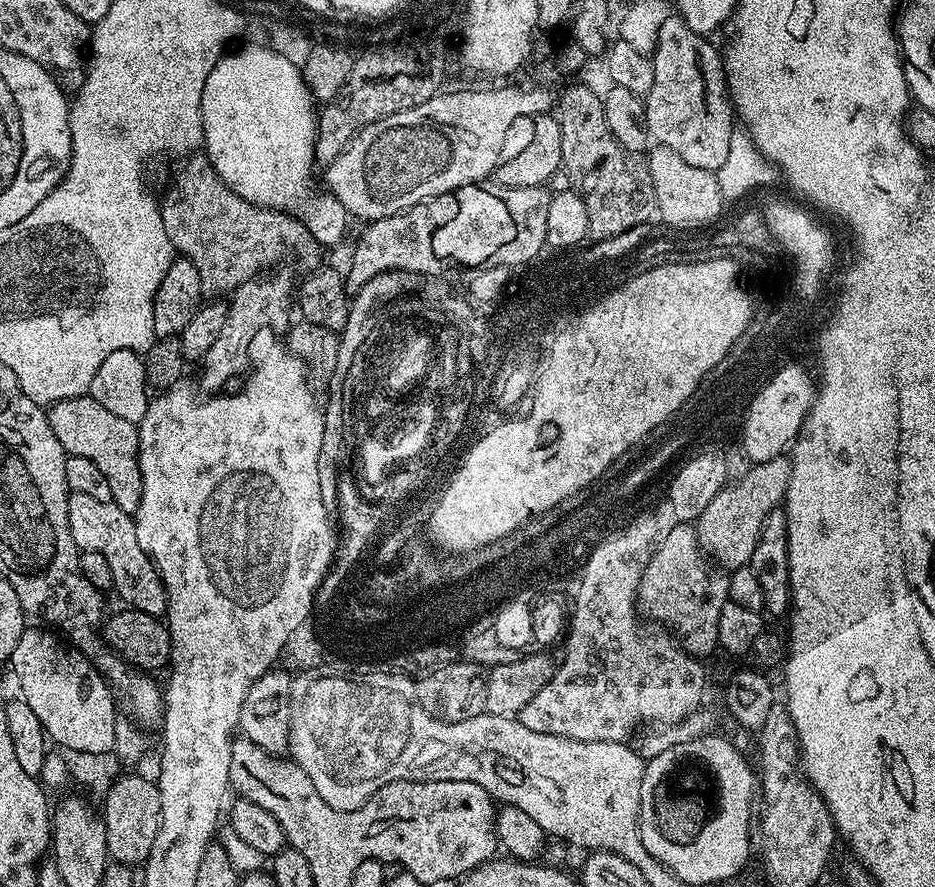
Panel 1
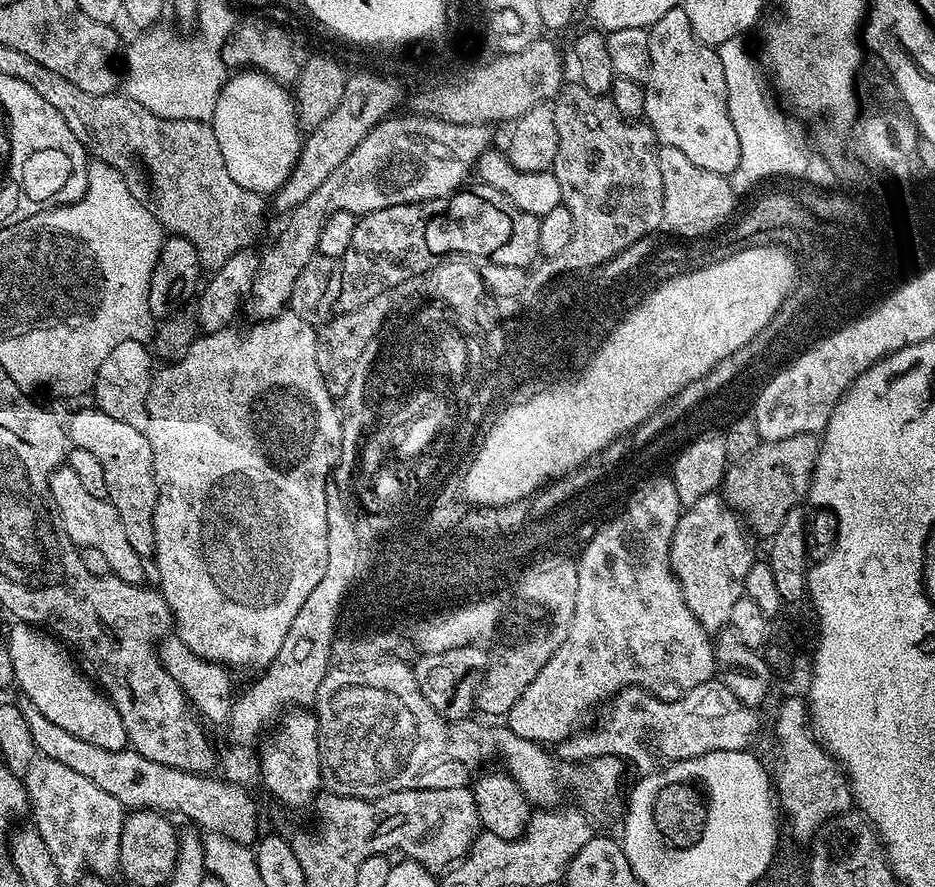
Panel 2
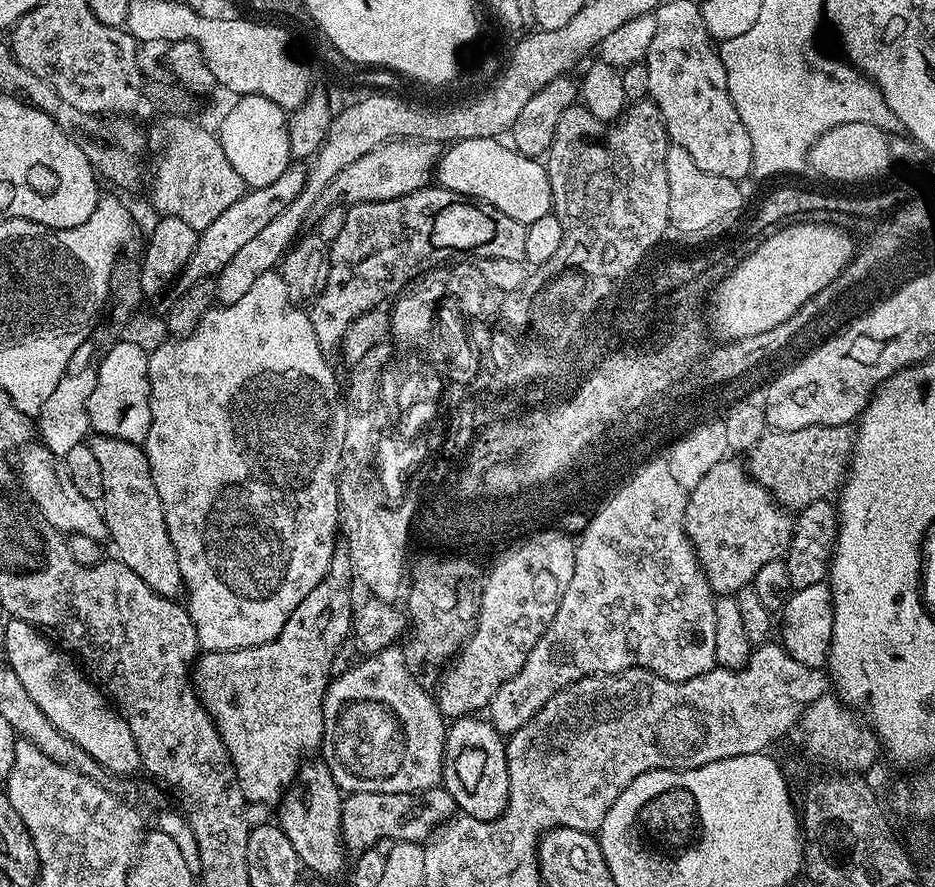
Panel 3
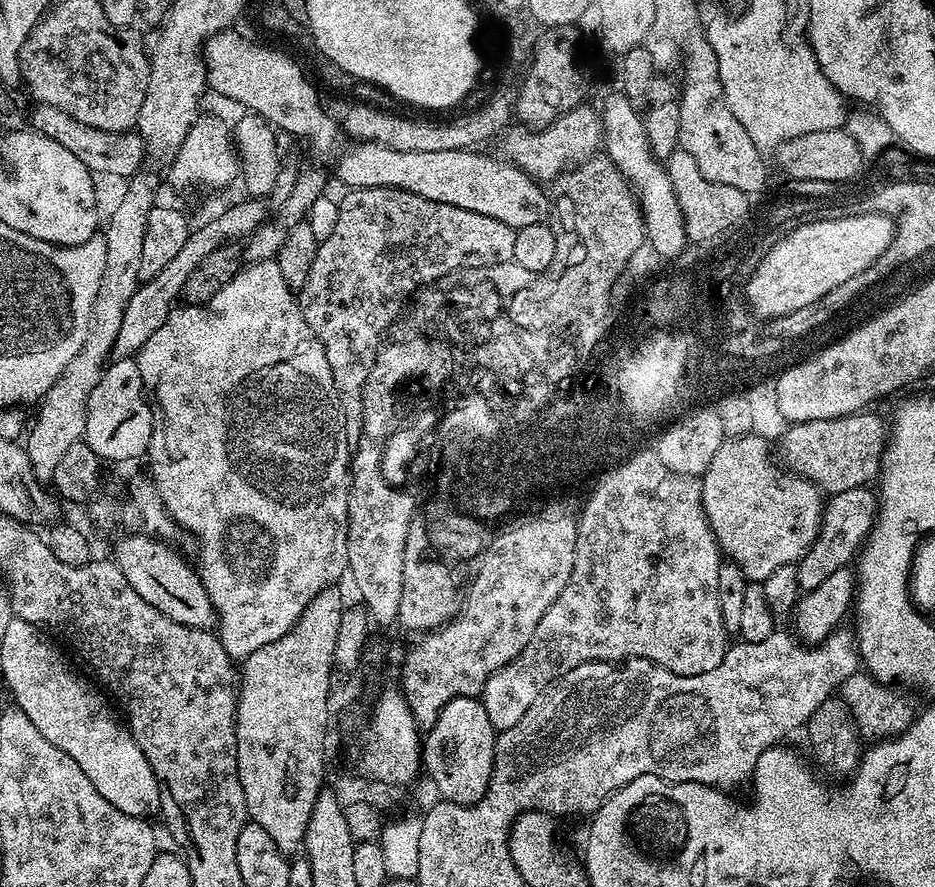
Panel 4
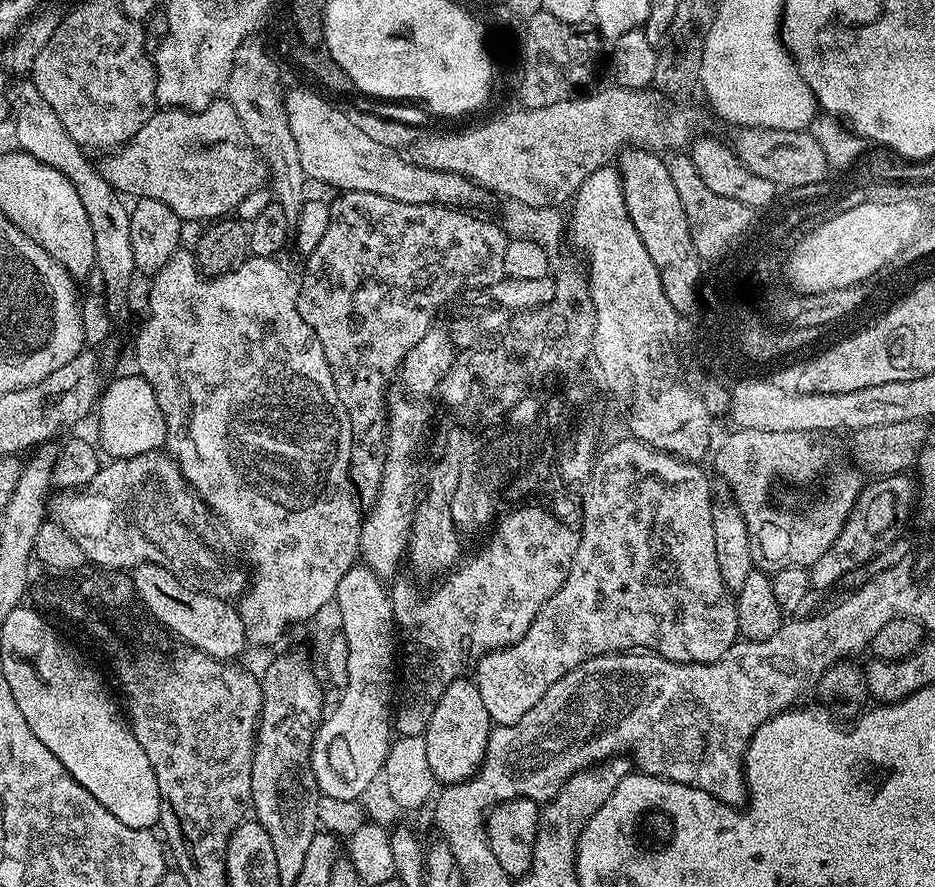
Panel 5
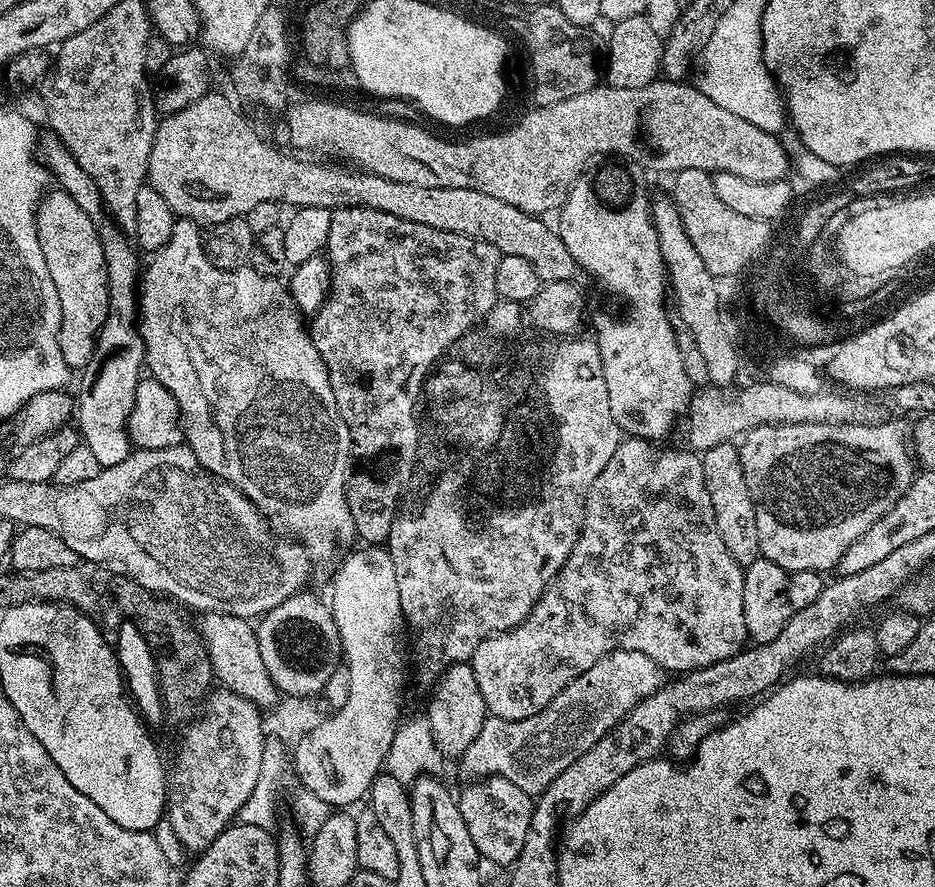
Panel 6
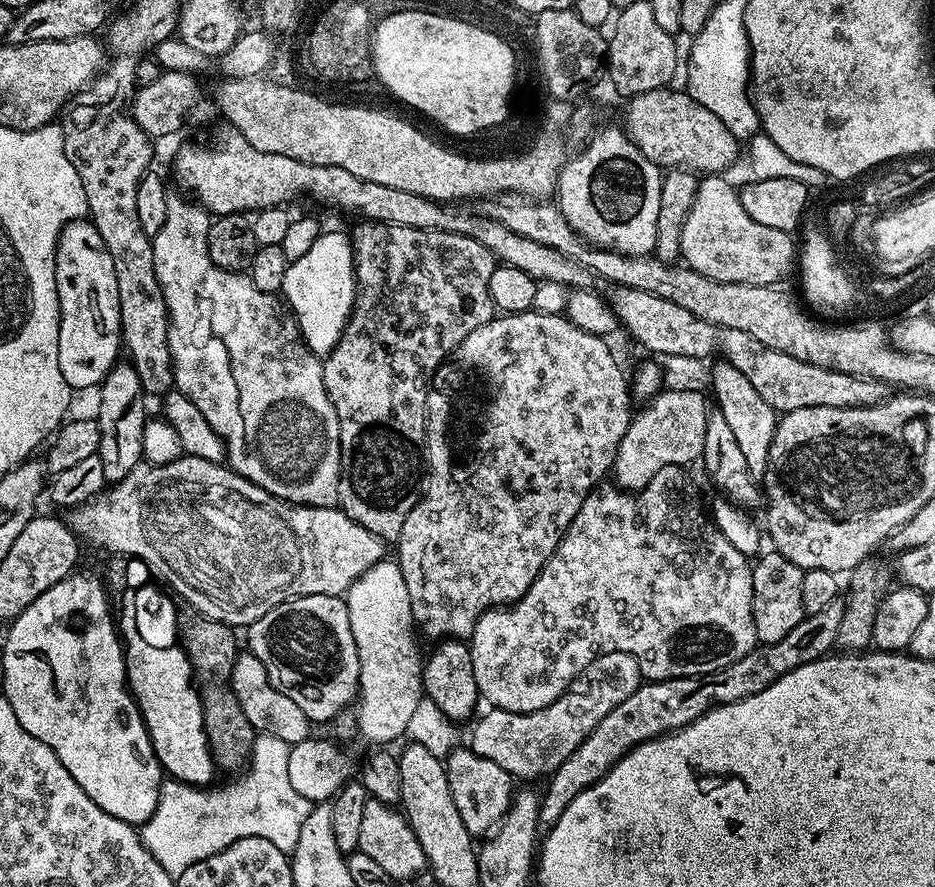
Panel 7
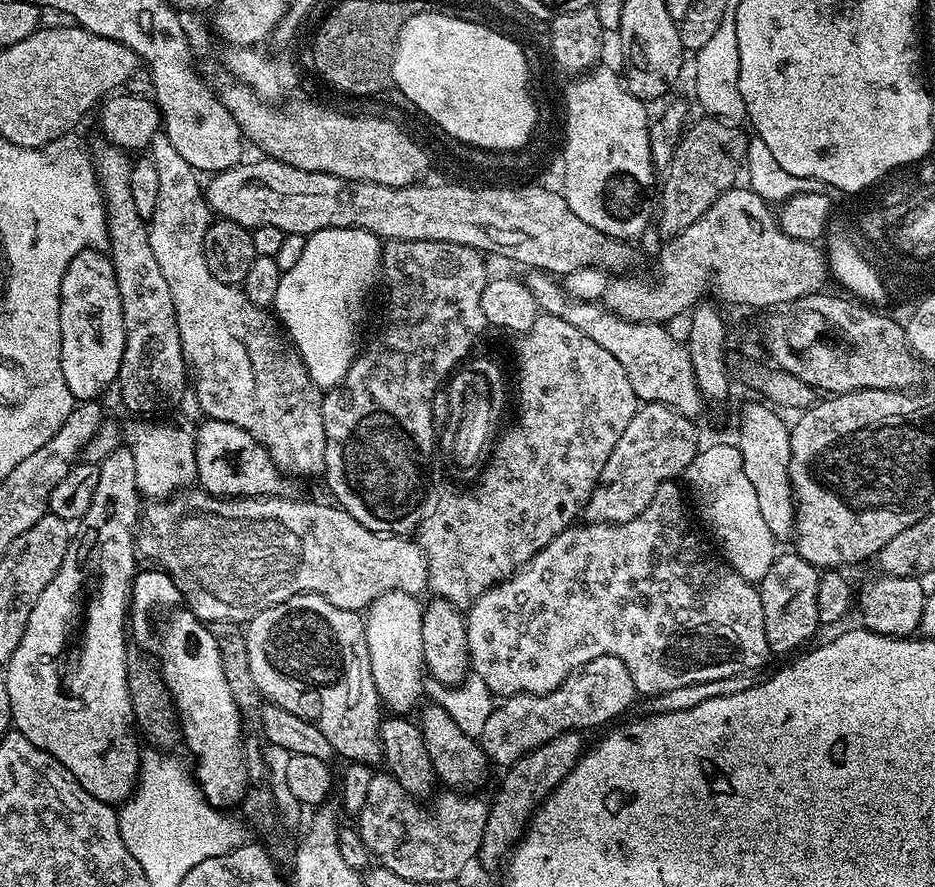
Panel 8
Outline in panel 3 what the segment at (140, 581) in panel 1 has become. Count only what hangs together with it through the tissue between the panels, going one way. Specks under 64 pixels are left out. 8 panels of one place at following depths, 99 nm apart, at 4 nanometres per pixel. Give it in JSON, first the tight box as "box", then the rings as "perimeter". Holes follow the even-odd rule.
{"box":[18,446,108,542],"perimeter":[[[43,446],[32,447],[25,447],[19,453],[20,464],[18,460],[18,484],[22,492],[24,488],[23,495],[30,501],[31,507],[46,523],[60,532],[86,534],[86,538],[94,538],[101,542],[107,541],[108,527],[97,501],[85,498],[75,488],[74,482],[70,482],[70,474],[52,451]]]}

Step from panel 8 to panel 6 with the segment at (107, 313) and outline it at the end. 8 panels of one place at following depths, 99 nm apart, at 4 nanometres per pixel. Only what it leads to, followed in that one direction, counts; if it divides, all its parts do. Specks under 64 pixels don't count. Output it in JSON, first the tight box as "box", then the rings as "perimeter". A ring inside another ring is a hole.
{"box":[36,190,108,370],"perimeter":[[[53,190],[36,205],[36,233],[38,246],[42,246],[42,258],[54,286],[58,290],[58,306],[62,306],[60,345],[62,358],[69,369],[83,370],[92,361],[96,340],[106,322],[108,309],[108,279],[106,258],[102,254],[102,242],[96,224],[70,198],[70,194]]]}

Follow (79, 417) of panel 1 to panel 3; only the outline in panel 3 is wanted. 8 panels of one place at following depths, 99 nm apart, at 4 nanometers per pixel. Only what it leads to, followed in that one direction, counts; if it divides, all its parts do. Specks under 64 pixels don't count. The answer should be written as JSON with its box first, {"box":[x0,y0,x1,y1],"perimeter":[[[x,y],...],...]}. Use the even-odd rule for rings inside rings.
{"box":[90,434,184,600],"perimeter":[[[99,434],[91,437],[90,446],[94,450],[94,458],[98,458],[98,467],[102,469],[102,511],[108,527],[108,540],[116,547],[115,559],[125,568],[134,570],[150,590],[168,600],[176,600],[184,592],[184,579],[182,570],[178,570],[178,554],[174,554],[174,542],[170,542],[170,530],[166,530],[162,498],[158,498],[158,490],[152,484],[152,467],[143,447]]]}

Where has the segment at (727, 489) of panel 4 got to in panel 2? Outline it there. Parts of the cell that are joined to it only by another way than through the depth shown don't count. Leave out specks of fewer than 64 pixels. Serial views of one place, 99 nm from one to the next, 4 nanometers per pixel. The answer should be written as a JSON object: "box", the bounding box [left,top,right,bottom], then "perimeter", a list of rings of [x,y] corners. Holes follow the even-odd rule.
{"box":[668,494,754,634],"perimeter":[[[720,494],[703,496],[687,505],[674,526],[668,561],[690,614],[709,634],[719,633],[728,624],[734,602],[744,595],[746,570],[750,570],[754,559],[751,539],[743,519],[725,504]]]}

